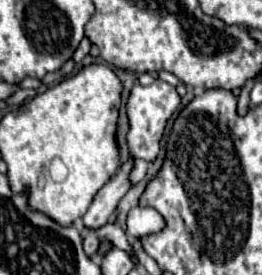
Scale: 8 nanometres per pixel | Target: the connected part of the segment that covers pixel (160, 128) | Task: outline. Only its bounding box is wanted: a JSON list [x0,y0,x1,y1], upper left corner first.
[126,79,180,161]

